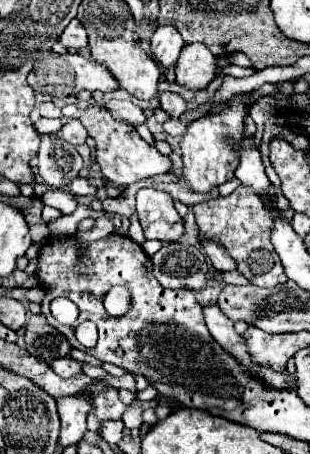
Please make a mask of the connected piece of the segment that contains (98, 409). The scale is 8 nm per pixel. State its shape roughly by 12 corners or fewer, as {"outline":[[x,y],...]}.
{"outline":[[118,391],[92,397],[92,415],[96,419],[88,429],[100,433],[110,419],[120,419],[126,405]]}

